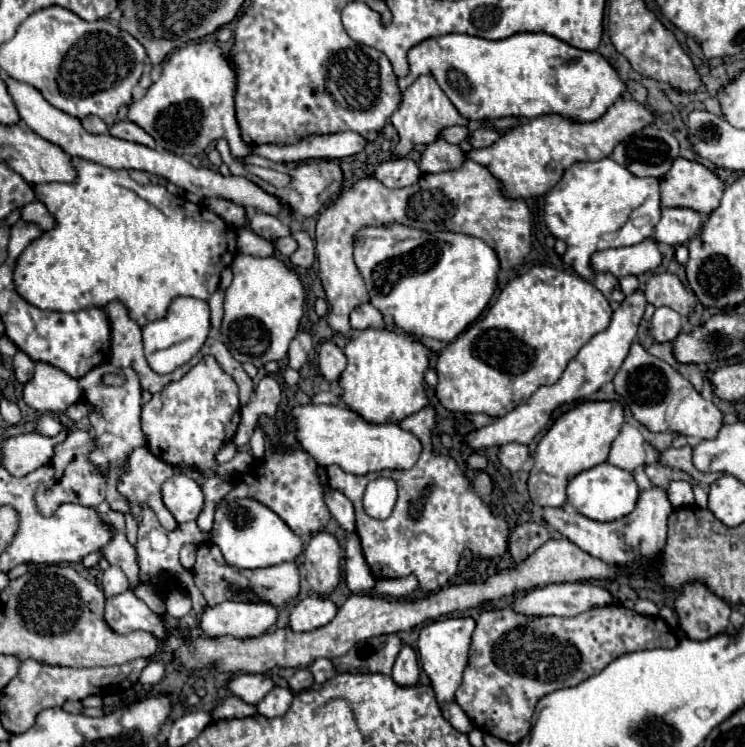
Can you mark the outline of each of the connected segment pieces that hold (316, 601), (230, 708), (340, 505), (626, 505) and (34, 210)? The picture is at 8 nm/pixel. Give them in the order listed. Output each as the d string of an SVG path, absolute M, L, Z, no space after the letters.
M308 596L300 600L290 614L294 632L308 632L328 624L336 616L336 604L326 596Z
M228 696L220 706L216 706L212 710L214 720L222 720L222 718L246 718L246 716L254 716L256 708L252 704L240 702L240 698L236 696Z
M318 466L316 474L318 474L320 484L324 488L324 500L326 500L326 506L330 508L332 516L338 520L338 524L346 532L354 532L354 506L352 506L352 502L340 490L336 490L336 488L330 486L326 470L322 466Z
M602 462L590 470L584 470L576 474L568 482L568 502L586 518L590 520L618 520L634 510L634 504L638 500L638 486L630 472L620 470L618 466L612 466L608 462Z
M28 202L28 204L24 204L20 214L22 214L22 220L40 226L40 230L48 230L48 228L54 226L52 216L48 214L48 210L46 210L46 206L42 202Z

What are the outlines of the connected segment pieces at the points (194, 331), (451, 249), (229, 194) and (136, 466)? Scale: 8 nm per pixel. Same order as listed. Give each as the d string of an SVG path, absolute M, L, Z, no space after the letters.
M176 298L168 308L166 318L150 322L142 328L144 334L144 354L148 366L156 374L168 374L178 366L186 364L204 344L210 332L210 308L208 302L198 298Z
M404 224L360 228L354 236L354 262L364 278L370 302L384 316L390 314L396 326L416 338L428 336L444 342L452 342L482 314L496 292L500 272L498 254L484 240L448 230L426 232Z
M6 78L6 86L8 86L8 92L18 108L18 114L20 118L26 122L26 126L36 132L38 136L42 136L44 140L60 146L66 154L70 156L78 156L78 158L86 158L86 160L92 160L96 164L102 164L106 168L134 168L134 170L144 170L144 172L150 172L150 174L156 174L156 176L162 176L166 178L168 182L184 188L186 192L192 192L196 196L202 196L202 198L224 198L224 200L230 200L242 208L254 208L254 210L260 210L264 214L270 214L270 216L276 216L280 220L286 220L288 216L292 216L292 210L276 196L264 192L260 186L256 186L254 182L250 182L248 178L244 176L222 176L220 172L216 170L210 170L210 168L204 168L204 166L192 166L190 162L186 162L182 156L176 156L172 152L158 152L158 150L152 150L148 146L142 146L142 144L134 144L134 142L128 142L128 140L120 140L120 138L114 138L110 134L88 134L82 126L82 122L58 108L54 108L52 104L48 104L44 100L44 96L28 86L28 84L22 84L22 82L16 82L12 78Z
M140 446L140 448L134 448L126 460L126 470L118 474L118 480L116 480L116 488L118 492L132 504L132 506L142 506L142 508L152 508L160 520L160 524L166 528L166 530L174 530L178 526L178 522L174 520L174 516L168 512L168 508L164 506L162 502L162 496L160 496L160 486L166 478L170 478L174 474L174 468L168 466L166 462L162 462L160 458L156 458L148 448Z

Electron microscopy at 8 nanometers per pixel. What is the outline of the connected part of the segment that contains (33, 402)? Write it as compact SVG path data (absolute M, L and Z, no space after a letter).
M38 362L34 376L24 384L24 400L30 408L40 412L66 412L68 406L80 402L84 392L76 380L64 370Z

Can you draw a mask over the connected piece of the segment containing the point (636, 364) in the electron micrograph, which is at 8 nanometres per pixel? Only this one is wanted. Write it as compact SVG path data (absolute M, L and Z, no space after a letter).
M638 342L630 346L630 354L614 376L618 396L630 406L634 418L652 432L680 432L700 440L712 440L724 426L724 416L714 402L704 400L688 380L672 370L664 360L648 354Z

